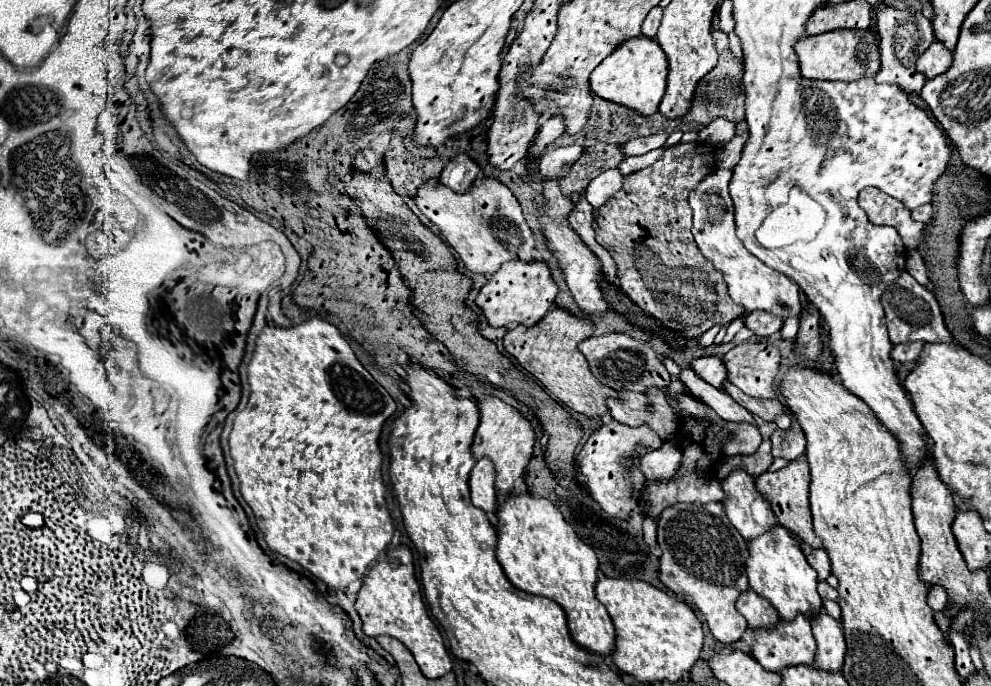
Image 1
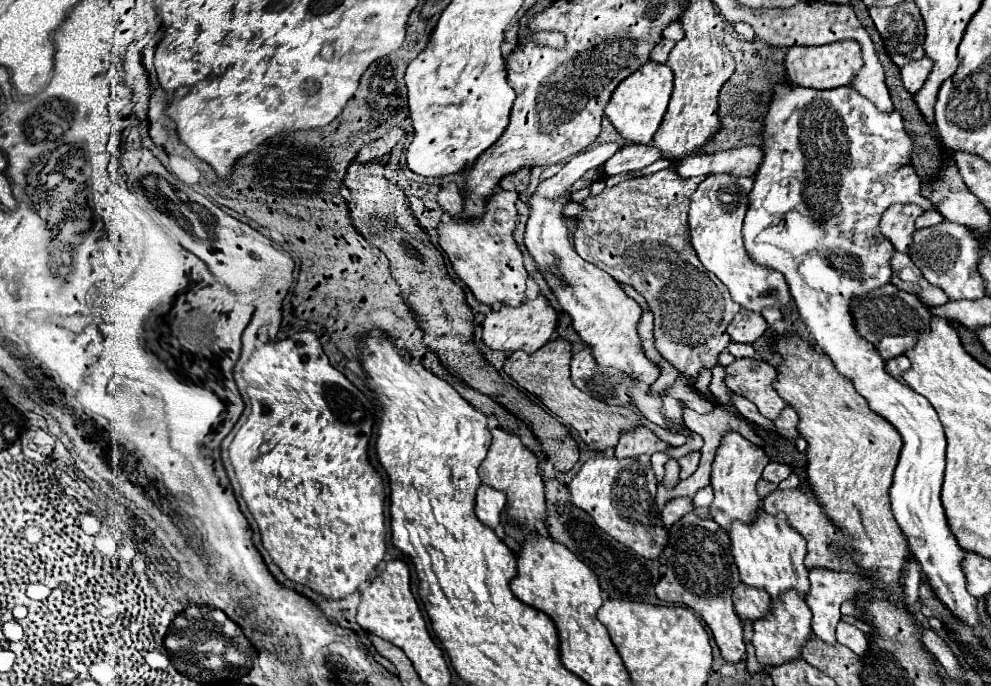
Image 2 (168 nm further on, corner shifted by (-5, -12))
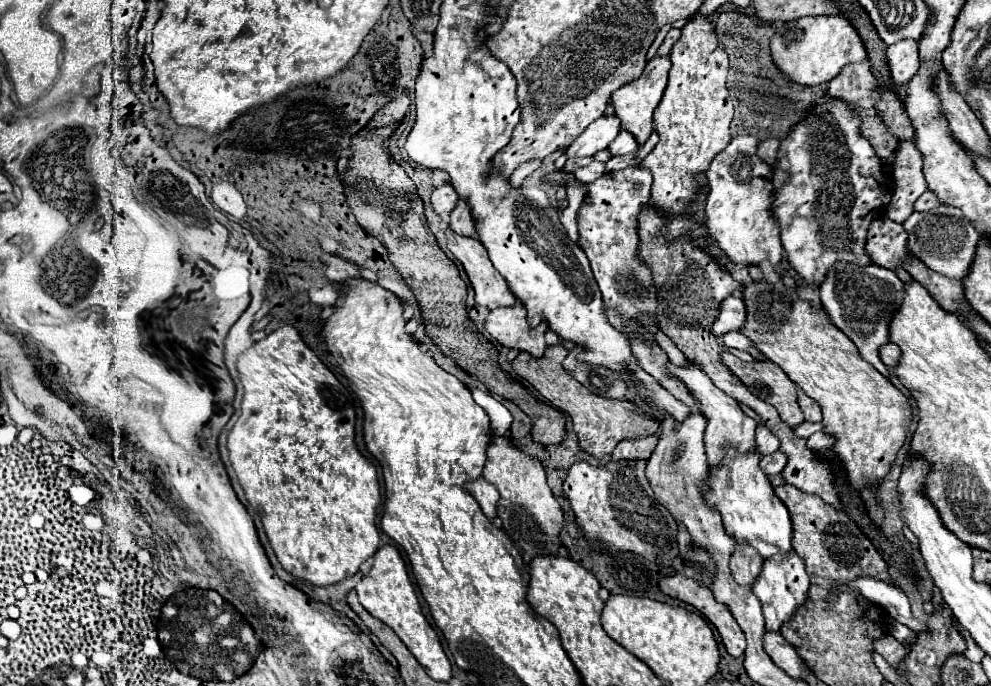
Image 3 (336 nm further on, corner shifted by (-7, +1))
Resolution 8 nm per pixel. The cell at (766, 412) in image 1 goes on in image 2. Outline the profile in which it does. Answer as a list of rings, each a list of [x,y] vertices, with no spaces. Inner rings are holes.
[[[790,405],[784,407],[784,413],[780,413],[780,417],[776,417],[776,421],[772,421],[776,431],[782,433],[782,437],[786,439],[794,439],[798,437],[798,429],[796,429],[796,423],[798,423],[798,417],[794,413],[794,409],[790,409]]]

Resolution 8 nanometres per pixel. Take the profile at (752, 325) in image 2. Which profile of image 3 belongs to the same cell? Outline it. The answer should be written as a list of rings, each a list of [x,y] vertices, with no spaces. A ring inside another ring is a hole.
[[[728,296],[726,300],[722,300],[720,304],[720,312],[712,324],[712,332],[716,336],[722,336],[730,330],[738,330],[746,320],[746,308],[744,308],[744,302],[742,298],[736,298],[736,296]]]

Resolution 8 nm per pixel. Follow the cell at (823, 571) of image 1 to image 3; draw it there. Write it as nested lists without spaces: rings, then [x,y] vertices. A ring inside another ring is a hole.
[[[856,578],[848,586],[858,588],[864,597],[870,598],[874,604],[880,604],[896,622],[908,626],[912,632],[916,632],[916,634],[928,632],[928,626],[912,616],[906,594],[902,590],[898,590],[896,586],[874,580],[874,578]]]

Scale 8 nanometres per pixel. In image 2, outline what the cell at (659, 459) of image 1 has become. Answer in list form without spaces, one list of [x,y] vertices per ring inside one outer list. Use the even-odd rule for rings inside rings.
[[[674,497],[670,499],[664,509],[662,509],[662,521],[666,527],[670,527],[676,519],[686,515],[692,509],[692,499],[690,497]]]

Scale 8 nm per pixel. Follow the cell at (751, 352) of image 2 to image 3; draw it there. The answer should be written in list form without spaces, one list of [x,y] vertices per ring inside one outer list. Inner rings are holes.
[[[728,332],[728,334],[724,334],[724,336],[722,336],[722,342],[724,342],[726,348],[738,348],[738,350],[748,350],[750,344],[752,344],[752,342],[750,342],[744,334],[740,334],[740,332]]]

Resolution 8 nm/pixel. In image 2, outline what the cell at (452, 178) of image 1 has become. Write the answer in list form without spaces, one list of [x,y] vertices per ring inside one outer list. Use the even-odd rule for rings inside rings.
[[[450,183],[438,193],[438,203],[442,205],[444,211],[448,211],[452,217],[460,215],[464,211],[464,193],[458,189],[456,183]]]

